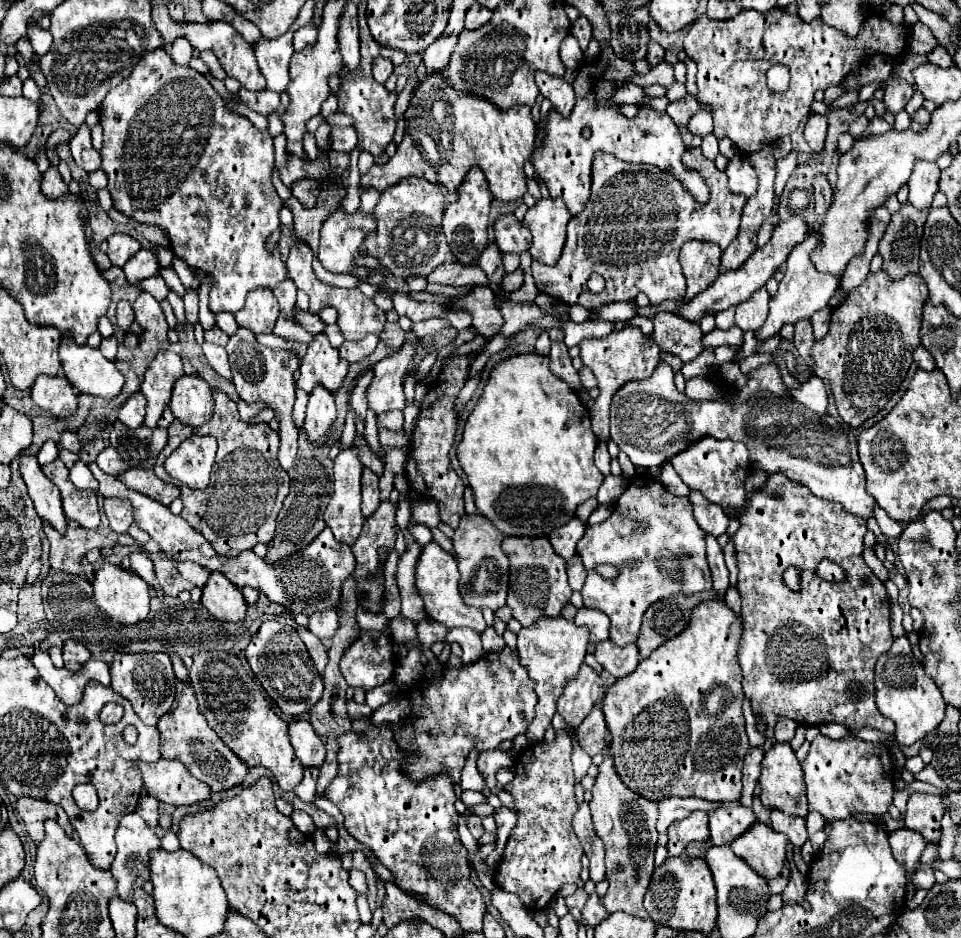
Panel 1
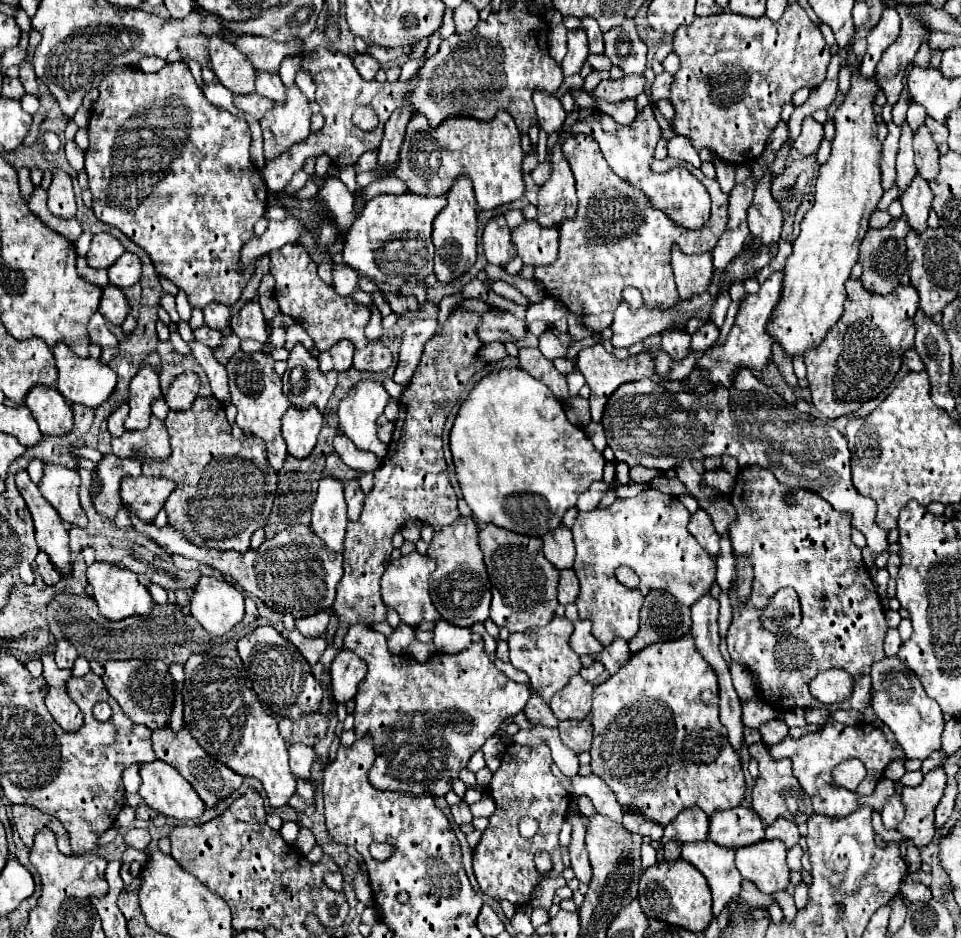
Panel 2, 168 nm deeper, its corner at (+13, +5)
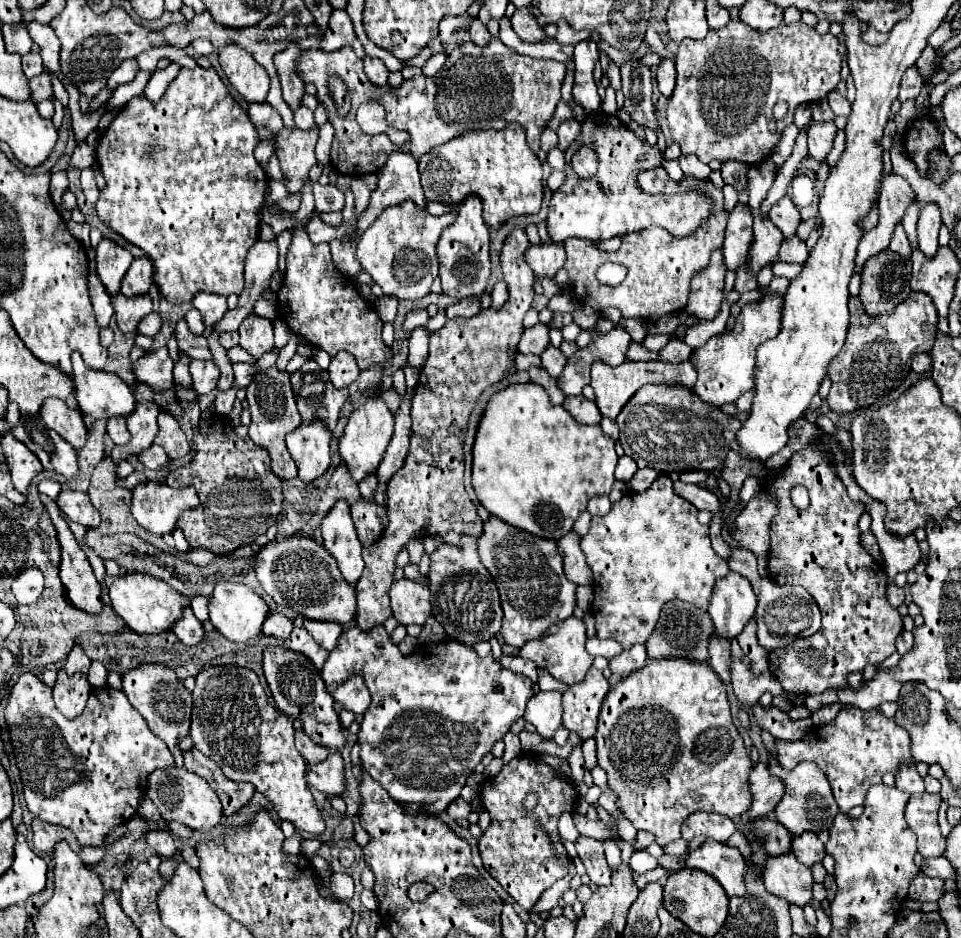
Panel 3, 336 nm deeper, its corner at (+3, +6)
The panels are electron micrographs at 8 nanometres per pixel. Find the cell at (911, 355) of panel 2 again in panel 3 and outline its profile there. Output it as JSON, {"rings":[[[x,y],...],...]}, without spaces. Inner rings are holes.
{"rings":[[[916,354],[912,358],[912,370],[922,374],[922,372],[928,372],[930,370],[930,356],[928,354]]]}

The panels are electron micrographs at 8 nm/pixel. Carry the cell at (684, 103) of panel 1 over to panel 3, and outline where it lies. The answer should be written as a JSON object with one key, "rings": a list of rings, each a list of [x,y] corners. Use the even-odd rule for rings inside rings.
{"rings":[[[662,58],[662,62],[658,64],[656,80],[658,80],[658,90],[660,90],[666,98],[670,98],[670,94],[672,94],[672,90],[674,90],[674,82],[676,82],[674,60],[670,60],[670,58]]]}

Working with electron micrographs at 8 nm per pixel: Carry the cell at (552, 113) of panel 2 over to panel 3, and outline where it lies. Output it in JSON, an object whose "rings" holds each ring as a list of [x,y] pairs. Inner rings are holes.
{"rings":[[[568,120],[568,122],[562,122],[560,128],[558,128],[558,148],[564,152],[580,134],[580,124],[576,120]]]}

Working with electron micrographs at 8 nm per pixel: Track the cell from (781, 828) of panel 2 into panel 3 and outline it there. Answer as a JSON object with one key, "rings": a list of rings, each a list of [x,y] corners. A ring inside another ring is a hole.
{"rings":[[[802,834],[802,838],[794,838],[792,852],[806,866],[822,862],[822,858],[826,856],[824,844],[820,842],[820,838],[816,834]]]}

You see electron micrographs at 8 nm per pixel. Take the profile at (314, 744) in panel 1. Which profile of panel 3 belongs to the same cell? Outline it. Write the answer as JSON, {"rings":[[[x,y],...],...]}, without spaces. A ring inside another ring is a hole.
{"rings":[[[332,752],[328,754],[326,762],[310,766],[306,778],[310,786],[324,792],[326,796],[342,796],[346,790],[346,778],[344,778],[344,762],[340,752]]]}

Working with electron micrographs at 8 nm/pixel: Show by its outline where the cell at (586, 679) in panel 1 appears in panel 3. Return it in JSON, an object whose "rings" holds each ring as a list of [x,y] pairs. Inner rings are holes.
{"rings":[[[592,666],[582,682],[576,682],[562,694],[564,728],[578,734],[582,740],[592,738],[596,734],[598,714],[608,690],[608,680]]]}

